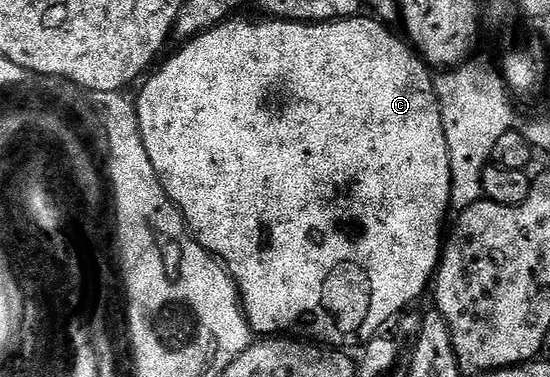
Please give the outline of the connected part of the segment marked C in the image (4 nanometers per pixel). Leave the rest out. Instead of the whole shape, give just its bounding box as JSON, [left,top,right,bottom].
[135,17,450,349]

